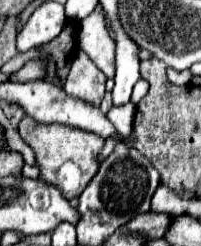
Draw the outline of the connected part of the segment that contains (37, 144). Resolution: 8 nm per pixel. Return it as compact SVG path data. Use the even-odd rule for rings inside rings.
M25 116L19 122L19 132L21 132L21 138L33 148L35 160L41 166L41 178L45 182L57 186L57 170L67 160L73 160L81 168L81 172L83 172L81 188L85 188L91 182L91 178L97 174L97 170L99 170L99 154L101 154L103 144L105 144L105 140L101 136L97 136L93 132L79 130L79 128L63 126L63 124L47 124L47 126L45 124L37 124L29 116Z

